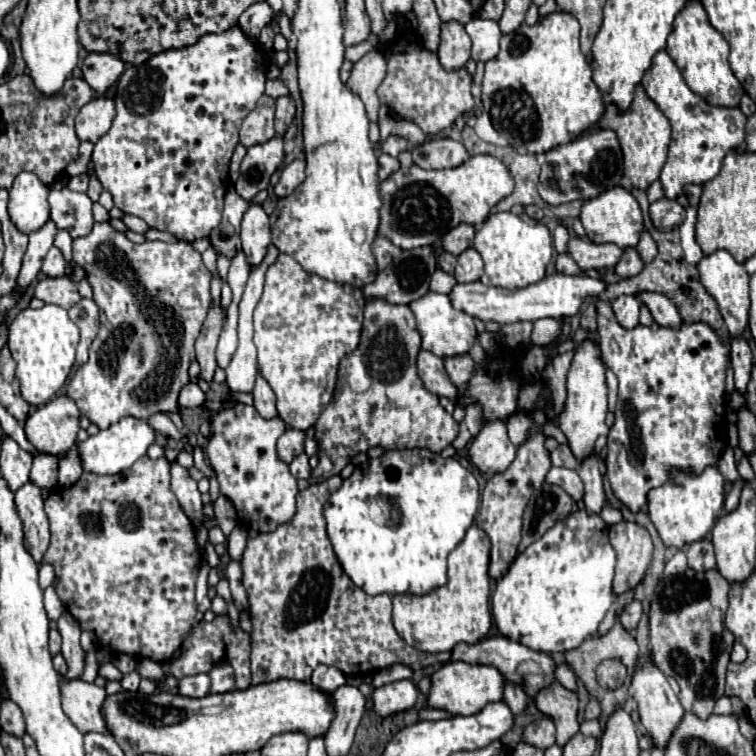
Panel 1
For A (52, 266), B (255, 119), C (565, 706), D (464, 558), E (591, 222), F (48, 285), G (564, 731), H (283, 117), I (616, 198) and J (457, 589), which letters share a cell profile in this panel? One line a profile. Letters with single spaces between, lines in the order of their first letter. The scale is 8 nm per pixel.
A
B
C G
D J
E I
F
H

